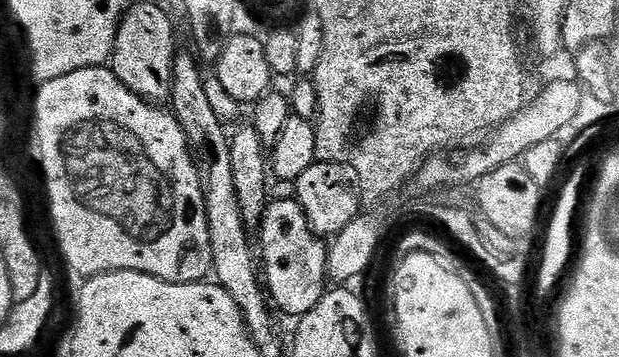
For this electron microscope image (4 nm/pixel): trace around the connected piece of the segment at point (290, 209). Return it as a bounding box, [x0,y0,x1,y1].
[259,198,329,316]

